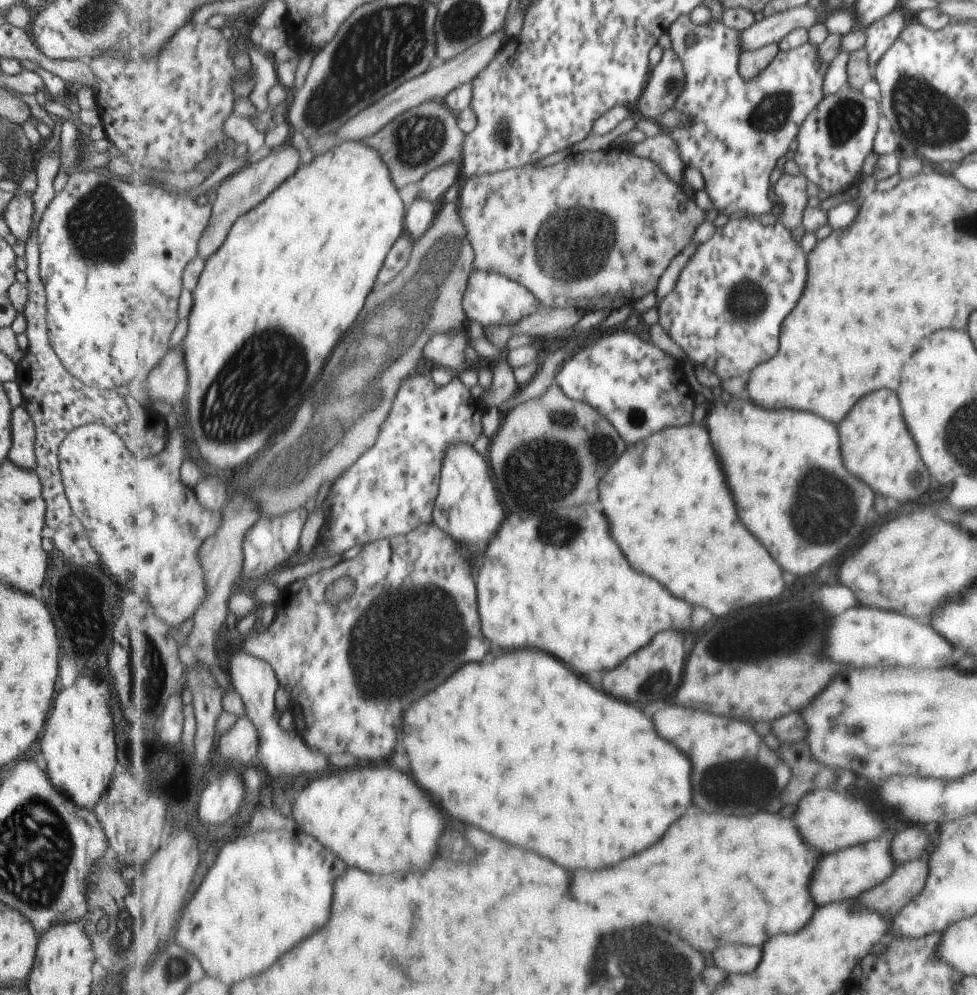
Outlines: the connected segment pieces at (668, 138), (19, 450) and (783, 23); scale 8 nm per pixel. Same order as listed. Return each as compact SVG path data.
M660 134L646 137L640 143L627 144L627 150L640 157L654 160L659 163L664 171L678 184L685 172L686 164L680 153L680 146L671 134Z
M23 404L12 409L10 433L10 447L6 458L18 467L33 470L34 424Z
M801 5L797 8L764 17L755 21L753 26L742 32L742 47L744 50L755 50L767 45L780 43L783 38L797 28L807 30L819 21L819 16L824 14L824 7L809 7Z

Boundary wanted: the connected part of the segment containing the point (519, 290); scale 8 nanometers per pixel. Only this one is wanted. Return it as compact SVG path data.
M474 268L468 278L468 290L464 294L464 313L468 321L478 322L484 329L519 323L521 319L541 310L541 307L541 302L525 285L507 275Z

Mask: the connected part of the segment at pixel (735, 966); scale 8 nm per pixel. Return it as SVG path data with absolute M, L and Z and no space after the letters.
M731 944L731 946L717 948L717 952L713 952L713 958L715 964L723 968L728 975L748 974L755 972L761 964L763 948Z

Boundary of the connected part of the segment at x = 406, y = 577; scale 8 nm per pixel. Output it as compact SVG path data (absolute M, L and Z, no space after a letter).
M433 522L421 525L406 535L370 542L363 546L356 557L331 563L328 569L291 584L282 591L279 600L277 600L275 615L270 626L262 633L253 630L243 643L243 650L273 665L278 681L291 694L289 710L295 716L295 730L305 740L311 740L311 736L313 736L313 740L331 738L331 736L345 736L345 738L351 738L355 742L359 742L357 738L363 738L365 744L369 744L369 742L373 742L373 734L369 732L373 726L373 718L379 720L379 728L381 728L381 718L383 718L383 730L381 732L387 730L387 726L385 726L387 720L389 722L393 720L395 724L391 722L391 726L397 726L401 706L405 708L405 706L413 704L415 700L423 698L429 690L433 690L441 682L445 682L461 664L485 660L485 656L491 650L491 642L481 632L477 598L476 556L472 548L456 541L453 536L441 530Z

